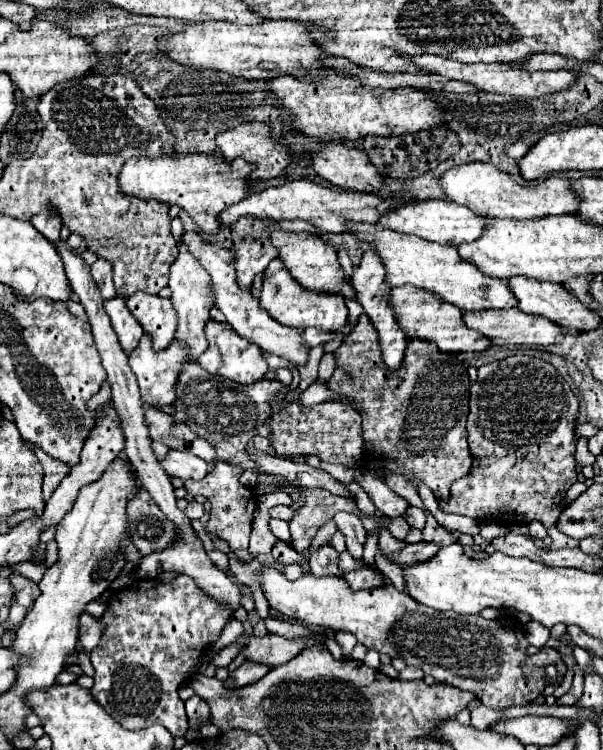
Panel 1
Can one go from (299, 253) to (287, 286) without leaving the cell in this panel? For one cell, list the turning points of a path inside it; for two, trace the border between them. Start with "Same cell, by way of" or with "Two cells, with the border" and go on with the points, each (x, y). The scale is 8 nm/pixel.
Two cells, with the border (288, 270), (290, 271), (290, 274), (292, 274), (292, 276), (305, 289), (315, 290), (316, 292), (327, 292), (330, 294), (340, 294)

